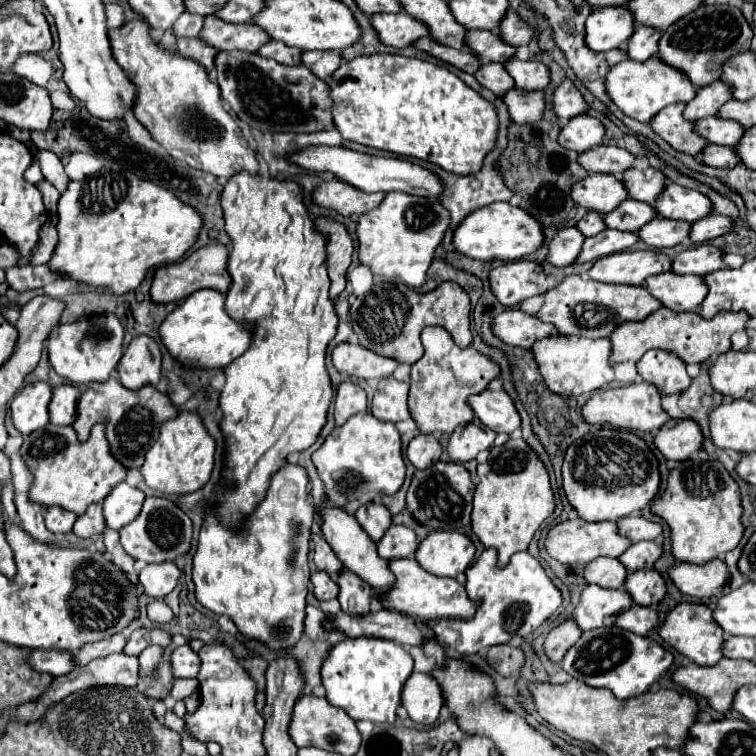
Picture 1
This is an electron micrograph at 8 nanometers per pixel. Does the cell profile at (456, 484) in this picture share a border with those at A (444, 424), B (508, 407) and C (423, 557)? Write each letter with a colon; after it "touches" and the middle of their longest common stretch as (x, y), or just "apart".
A: apart
B: apart
C: touches (445, 529)

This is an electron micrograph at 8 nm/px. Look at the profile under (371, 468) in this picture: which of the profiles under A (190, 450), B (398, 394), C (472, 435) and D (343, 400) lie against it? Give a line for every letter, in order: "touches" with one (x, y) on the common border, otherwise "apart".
A: apart
B: touches (380, 419)
C: apart
D: touches (351, 416)

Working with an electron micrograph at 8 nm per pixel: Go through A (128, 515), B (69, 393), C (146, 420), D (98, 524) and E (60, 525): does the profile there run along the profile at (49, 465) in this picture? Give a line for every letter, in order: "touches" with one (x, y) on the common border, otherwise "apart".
A: touches (112, 489)
B: touches (60, 425)
C: touches (106, 438)
D: touches (88, 507)
E: touches (62, 508)

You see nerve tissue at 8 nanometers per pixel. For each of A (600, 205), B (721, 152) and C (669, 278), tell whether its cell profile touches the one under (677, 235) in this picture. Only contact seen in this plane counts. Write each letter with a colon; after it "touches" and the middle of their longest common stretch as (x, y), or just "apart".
A: apart
B: apart
C: apart

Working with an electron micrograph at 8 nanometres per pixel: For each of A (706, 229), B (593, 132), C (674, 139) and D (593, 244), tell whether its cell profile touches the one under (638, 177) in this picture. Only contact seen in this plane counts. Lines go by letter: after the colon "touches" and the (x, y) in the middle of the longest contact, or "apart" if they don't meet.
A: apart
B: apart
C: apart
D: apart

